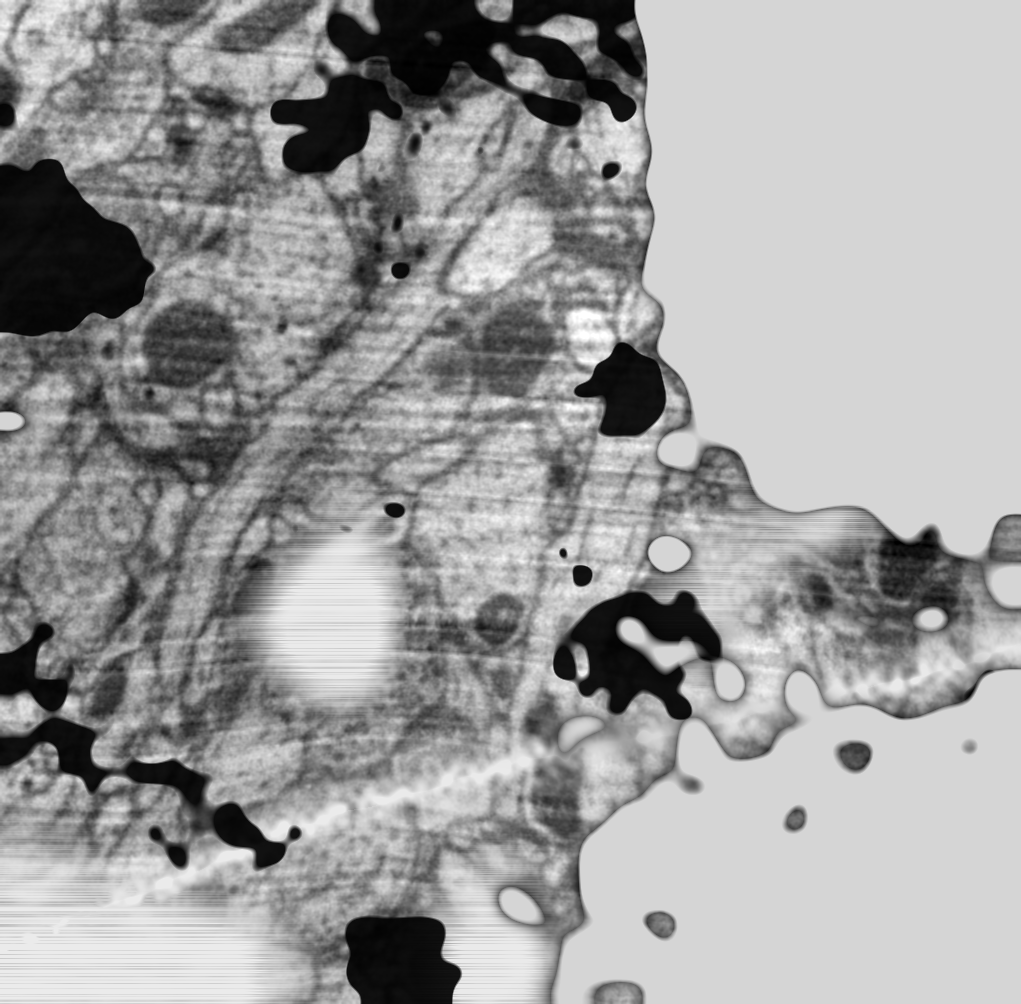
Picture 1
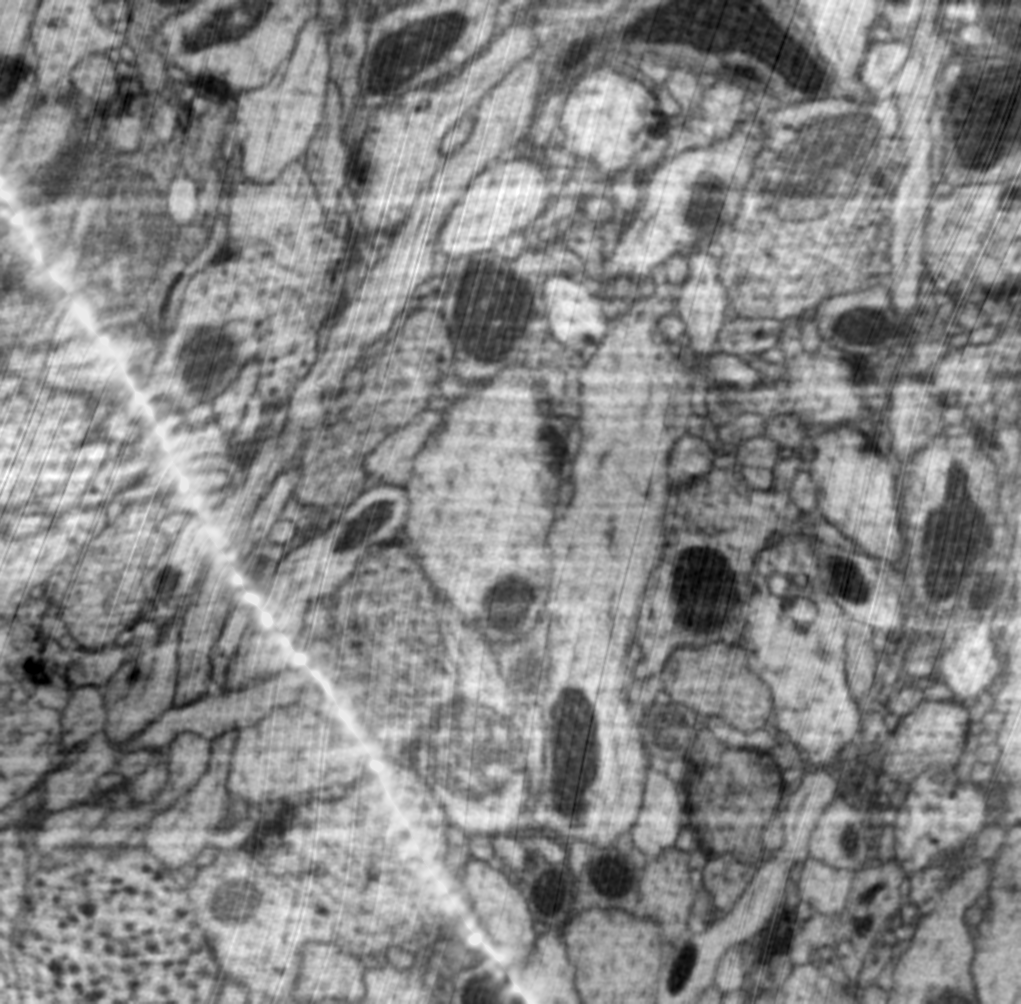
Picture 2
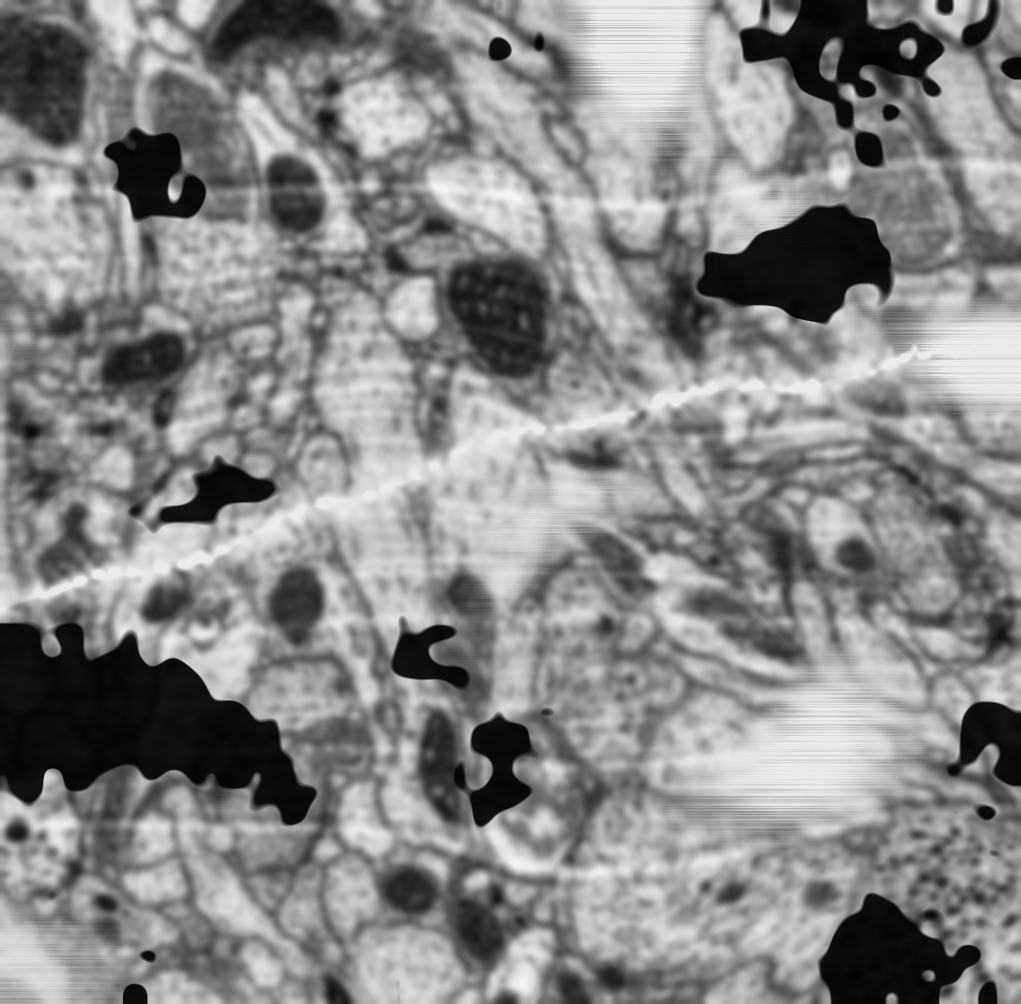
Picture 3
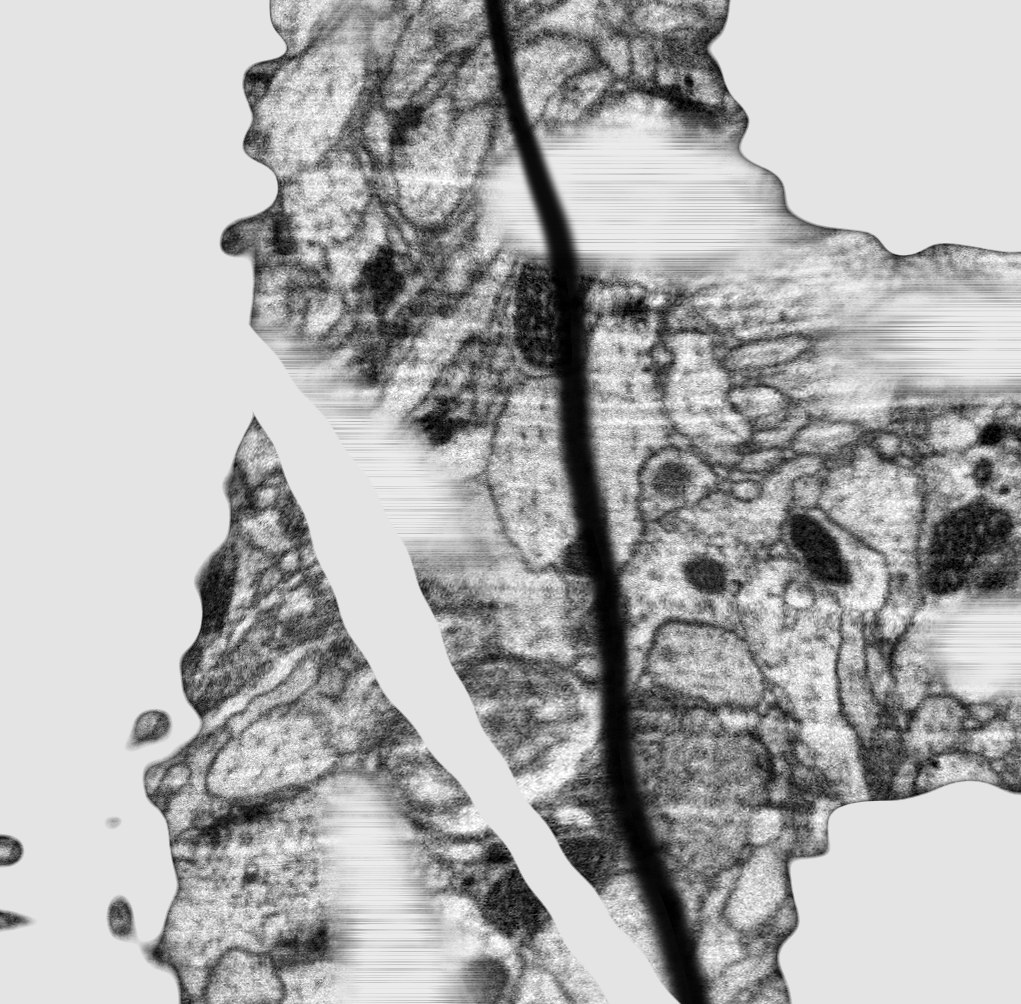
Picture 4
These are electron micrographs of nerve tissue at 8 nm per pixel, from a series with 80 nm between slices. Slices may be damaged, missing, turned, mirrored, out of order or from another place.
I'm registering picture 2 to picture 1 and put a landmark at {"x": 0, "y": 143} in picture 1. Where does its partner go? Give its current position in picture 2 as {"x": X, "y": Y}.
{"x": 17, "y": 135}

